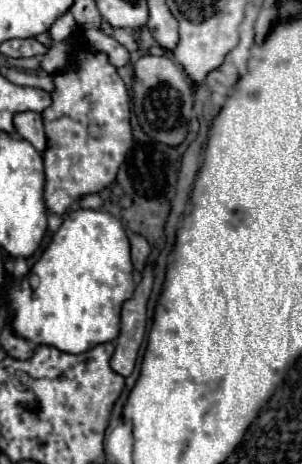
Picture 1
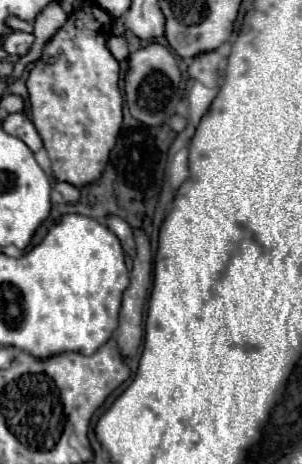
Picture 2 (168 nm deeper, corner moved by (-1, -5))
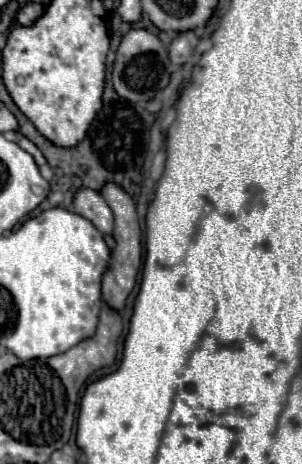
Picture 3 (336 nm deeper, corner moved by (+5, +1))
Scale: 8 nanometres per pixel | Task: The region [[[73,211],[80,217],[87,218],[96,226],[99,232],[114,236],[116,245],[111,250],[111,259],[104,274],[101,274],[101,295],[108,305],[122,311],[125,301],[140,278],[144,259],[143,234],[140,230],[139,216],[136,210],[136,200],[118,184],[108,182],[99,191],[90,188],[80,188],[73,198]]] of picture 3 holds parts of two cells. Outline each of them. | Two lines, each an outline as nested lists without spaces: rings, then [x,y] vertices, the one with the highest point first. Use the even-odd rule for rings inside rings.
[[[108,182],[102,186],[99,193],[104,197],[110,211],[112,211],[114,222],[111,235],[114,236],[116,241],[116,245],[111,250],[108,267],[105,267],[104,274],[101,274],[101,295],[103,301],[121,312],[127,300],[126,298],[128,298],[140,278],[144,259],[143,234],[138,221],[136,200],[131,198],[120,185]]]
[[[80,188],[73,198],[73,211],[80,214],[80,217],[87,218],[96,226],[99,232],[111,234],[113,229],[113,214],[108,207],[108,203],[99,191],[90,188]]]

